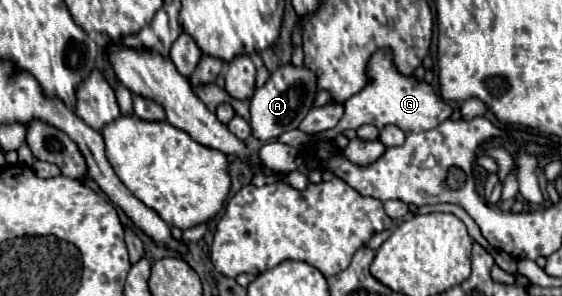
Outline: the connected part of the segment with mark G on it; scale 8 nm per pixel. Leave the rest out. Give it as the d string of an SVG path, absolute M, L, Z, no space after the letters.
M377 50L373 54L367 74L371 78L371 84L367 84L361 92L357 92L343 104L343 108L345 108L343 118L339 120L339 124L335 128L319 133L320 140L334 140L345 130L349 130L349 128L357 130L363 124L373 124L377 128L395 124L403 132L421 132L421 130L435 128L437 124L447 120L453 112L453 108L447 102L443 102L441 96L437 96L429 84L417 82L413 76L399 74L393 66L393 58L391 58L389 50Z

